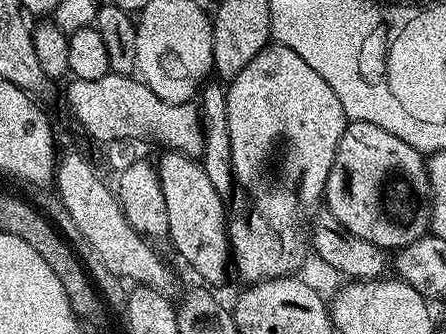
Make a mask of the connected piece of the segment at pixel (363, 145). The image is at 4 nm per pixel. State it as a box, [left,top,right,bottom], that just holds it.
[324,122,430,252]

